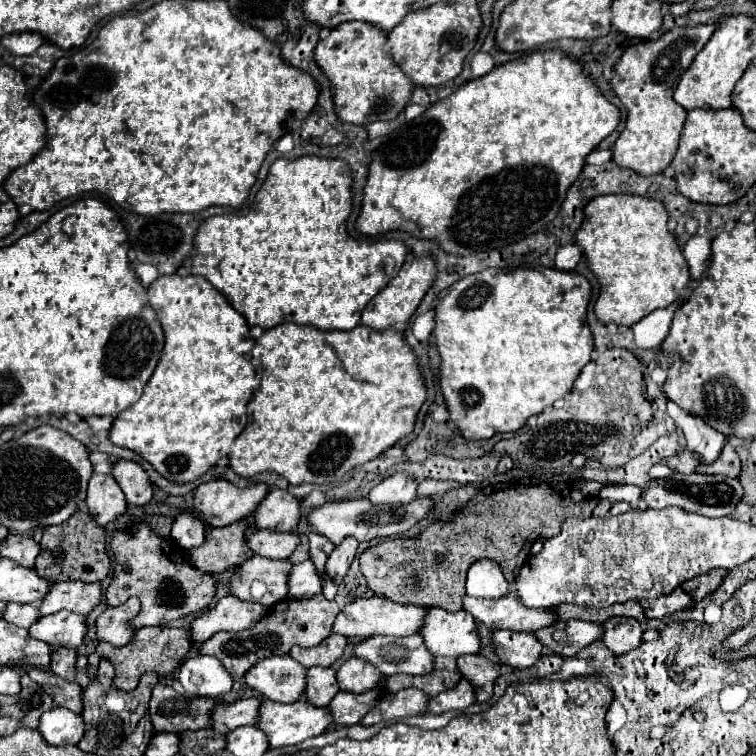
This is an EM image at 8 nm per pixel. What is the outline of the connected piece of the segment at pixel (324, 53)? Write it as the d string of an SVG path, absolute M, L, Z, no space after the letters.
M346 22L346 24L340 24L338 28L334 28L314 48L314 60L316 60L318 68L326 74L326 78L334 90L332 100L334 100L336 116L340 122L364 126L364 124L370 124L376 120L394 120L400 114L400 110L404 110L404 106L410 102L412 84L404 76L404 72L396 64L392 64L392 60L388 60L384 56L384 42L386 42L386 34L376 32L376 28L370 28L370 24Z

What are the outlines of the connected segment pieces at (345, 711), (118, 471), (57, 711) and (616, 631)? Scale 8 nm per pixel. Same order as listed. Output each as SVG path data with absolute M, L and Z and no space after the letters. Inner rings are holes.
M378 688L362 694L352 692L338 692L334 700L328 704L328 710L334 716L336 726L352 726L362 720L362 716L384 696L384 692L378 692Z
M118 460L112 468L112 476L118 482L118 486L122 488L128 504L144 506L146 502L150 502L152 484L150 484L146 472L142 470L142 466L138 466L132 460Z
M52 708L40 716L38 732L50 746L78 744L84 734L82 716L72 714L66 708Z
M614 616L602 624L602 642L616 654L626 654L642 640L642 628L634 618Z

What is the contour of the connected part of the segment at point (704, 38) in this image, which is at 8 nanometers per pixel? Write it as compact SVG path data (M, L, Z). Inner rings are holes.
M698 24L694 28L672 28L658 40L646 40L630 46L618 58L618 62L614 64L616 76L610 80L610 88L628 112L626 128L612 146L612 160L618 166L630 168L640 176L650 176L662 172L670 164L678 148L680 130L686 120L686 110L674 102L672 94L684 70L692 64L694 56L704 48L714 32L716 26L712 24Z

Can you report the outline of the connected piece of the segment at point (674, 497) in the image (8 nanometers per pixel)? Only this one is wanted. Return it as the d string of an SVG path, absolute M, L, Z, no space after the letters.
M672 472L670 476L656 480L656 484L652 480L650 486L640 496L640 500L648 508L676 506L686 512L694 512L694 514L702 514L702 516L710 516L710 518L728 516L734 510L734 506L740 502L740 498L742 498L742 484L736 478L706 476L706 474L696 474L696 472L692 472L692 474Z

